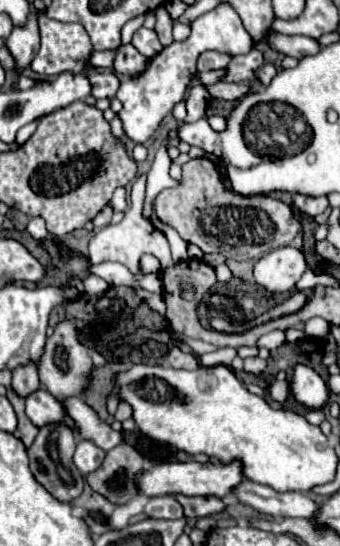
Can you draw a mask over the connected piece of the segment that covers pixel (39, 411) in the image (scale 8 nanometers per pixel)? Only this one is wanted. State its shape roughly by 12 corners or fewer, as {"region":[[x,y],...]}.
{"region":[[44,388],[26,396],[26,416],[38,428],[72,418]]}

